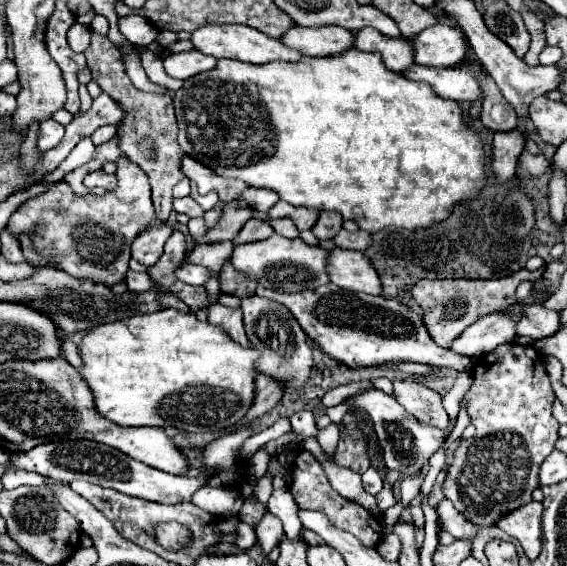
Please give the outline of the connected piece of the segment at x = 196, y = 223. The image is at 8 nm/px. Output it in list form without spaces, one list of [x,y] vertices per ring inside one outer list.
[[[203,217],[189,219],[187,227],[189,227],[189,235],[191,235],[191,239],[199,239],[199,237],[203,235],[203,231],[207,231],[207,225],[205,225],[205,219],[203,219]]]

